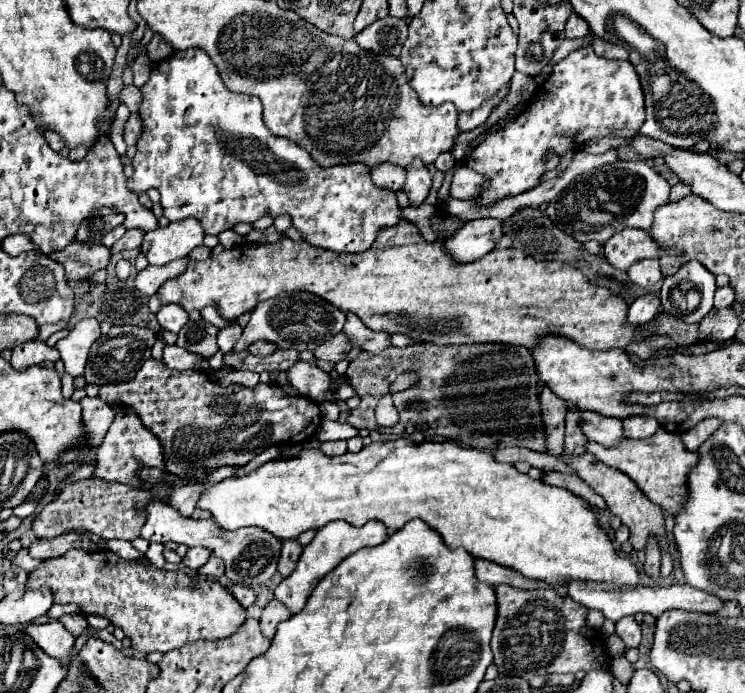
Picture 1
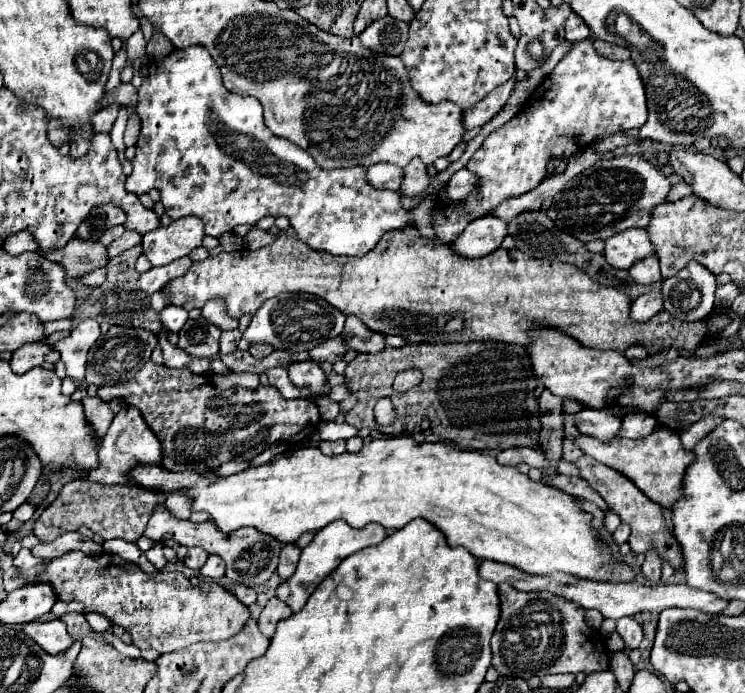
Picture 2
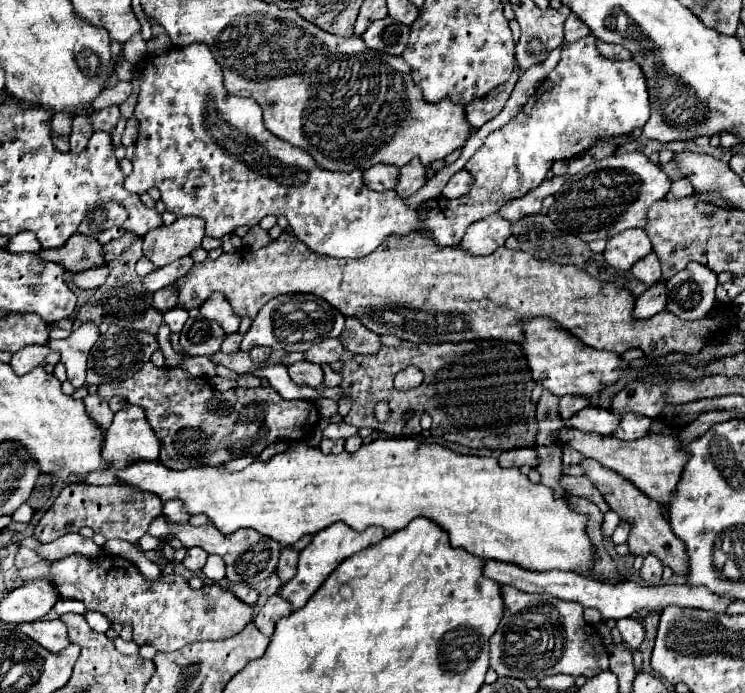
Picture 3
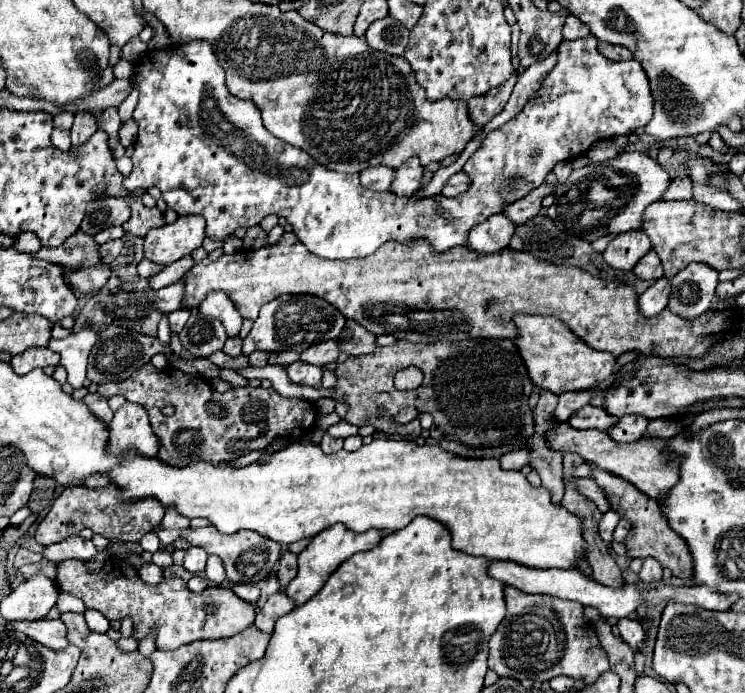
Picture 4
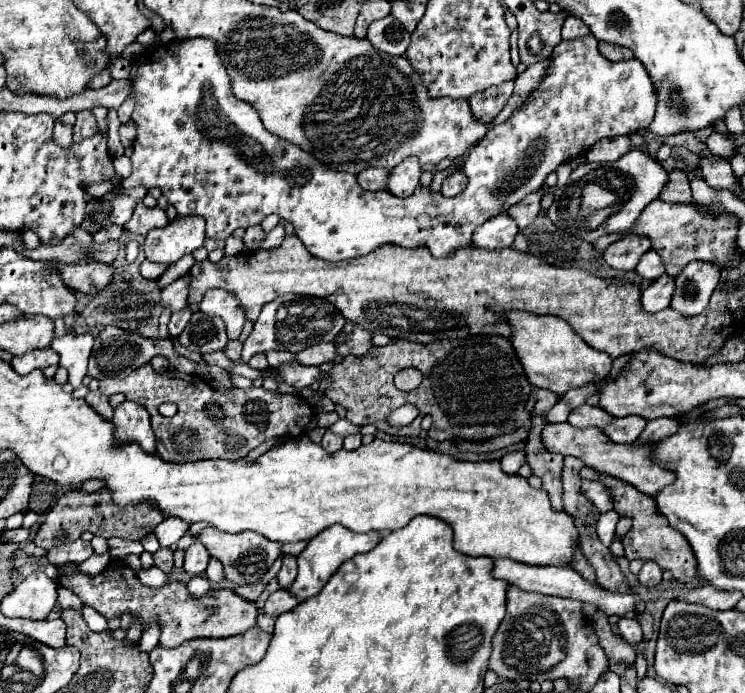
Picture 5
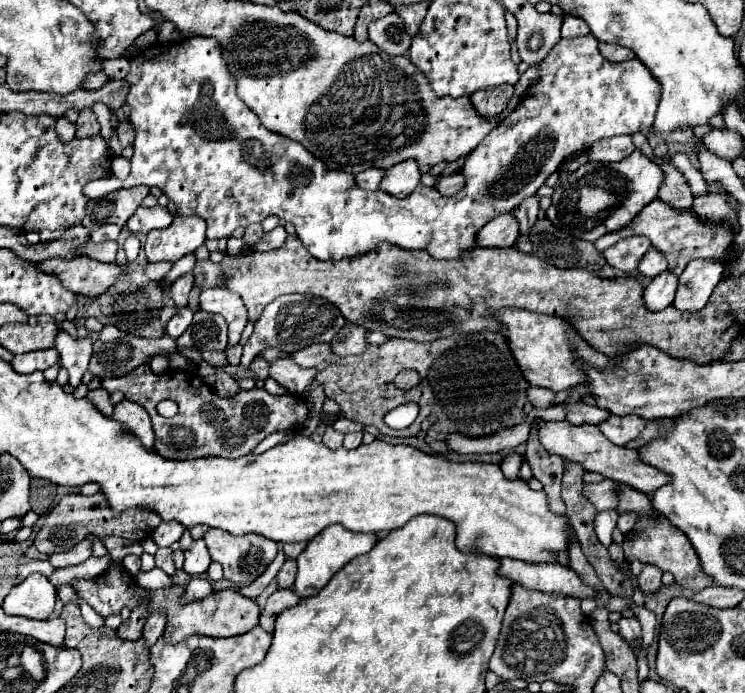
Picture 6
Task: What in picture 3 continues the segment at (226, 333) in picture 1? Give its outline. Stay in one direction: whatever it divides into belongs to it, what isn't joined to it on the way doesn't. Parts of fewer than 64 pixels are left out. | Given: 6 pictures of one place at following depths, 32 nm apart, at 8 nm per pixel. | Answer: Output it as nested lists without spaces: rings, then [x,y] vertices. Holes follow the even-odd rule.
[[[228,334],[228,336],[224,338],[222,352],[226,352],[226,354],[238,352],[238,350],[240,350],[240,340],[242,340],[242,336],[240,336],[240,334]]]

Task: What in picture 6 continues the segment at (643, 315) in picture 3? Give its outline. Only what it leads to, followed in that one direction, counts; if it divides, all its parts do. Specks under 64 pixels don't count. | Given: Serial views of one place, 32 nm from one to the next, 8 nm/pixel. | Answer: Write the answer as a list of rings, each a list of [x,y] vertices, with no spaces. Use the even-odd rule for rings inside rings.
[[[662,272],[660,276],[656,276],[644,290],[646,308],[648,310],[652,308],[652,312],[656,312],[670,306],[676,294],[676,284],[678,284],[678,276],[672,272]]]

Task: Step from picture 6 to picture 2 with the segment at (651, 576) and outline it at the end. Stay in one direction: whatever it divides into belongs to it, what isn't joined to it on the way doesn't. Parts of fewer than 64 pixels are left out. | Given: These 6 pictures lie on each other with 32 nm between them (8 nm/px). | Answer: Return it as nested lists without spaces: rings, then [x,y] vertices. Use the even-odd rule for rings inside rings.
[[[648,550],[646,554],[646,560],[642,564],[642,574],[646,580],[650,582],[660,582],[660,574],[662,574],[662,560],[656,556],[654,550]]]

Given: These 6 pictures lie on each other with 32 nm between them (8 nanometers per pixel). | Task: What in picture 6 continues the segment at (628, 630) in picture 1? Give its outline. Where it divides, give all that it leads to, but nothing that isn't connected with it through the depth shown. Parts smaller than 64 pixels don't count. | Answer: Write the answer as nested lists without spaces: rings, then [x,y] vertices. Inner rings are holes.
[[[622,616],[618,620],[620,636],[626,640],[640,640],[640,622],[634,616]]]

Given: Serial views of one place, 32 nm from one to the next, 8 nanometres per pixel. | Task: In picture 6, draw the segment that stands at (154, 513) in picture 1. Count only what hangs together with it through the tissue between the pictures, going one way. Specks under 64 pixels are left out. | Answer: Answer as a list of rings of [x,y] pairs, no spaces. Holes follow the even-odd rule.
[[[210,528],[206,532],[204,542],[208,544],[212,560],[222,564],[224,578],[234,582],[234,584],[250,584],[250,582],[254,582],[266,570],[266,566],[274,560],[276,552],[278,552],[278,544],[264,538],[264,536],[256,536],[256,534],[232,536],[232,534],[228,534],[224,530],[216,530],[216,528]]]

